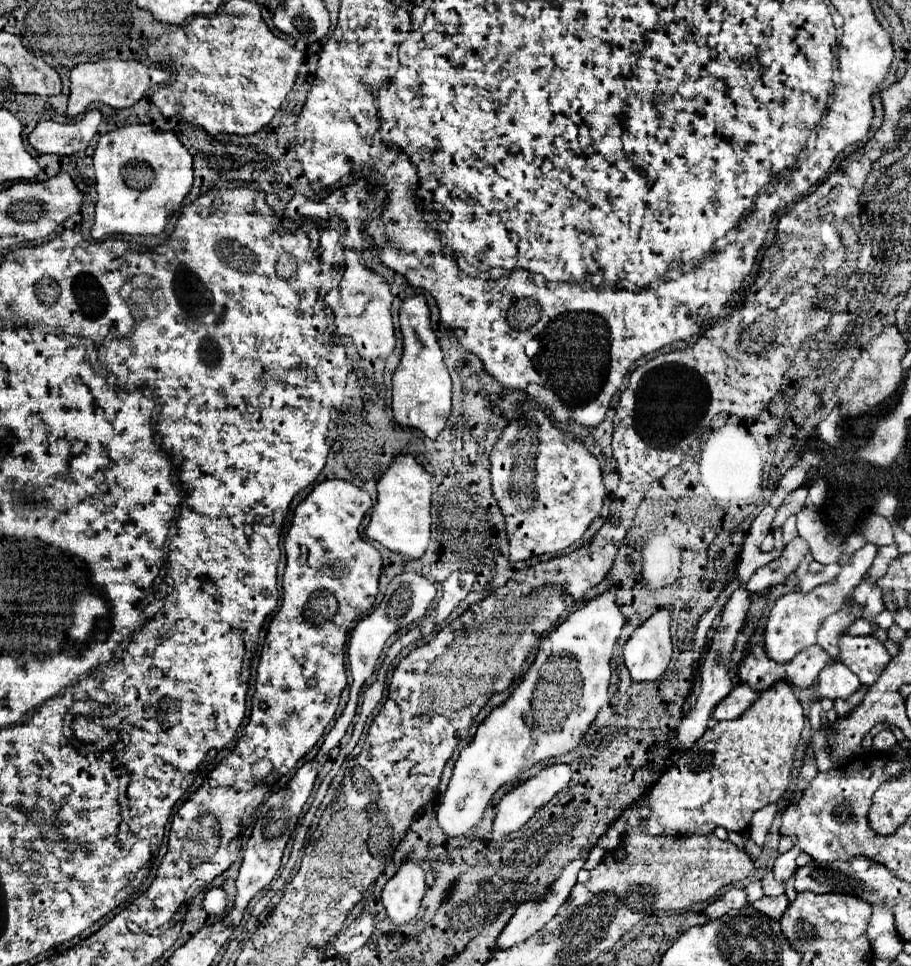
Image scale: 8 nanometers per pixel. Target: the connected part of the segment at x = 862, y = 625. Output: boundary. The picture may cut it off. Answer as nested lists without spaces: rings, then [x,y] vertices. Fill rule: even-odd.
[[[857,618],[857,620],[849,626],[849,630],[847,630],[847,632],[849,632],[849,634],[855,634],[855,636],[859,636],[859,634],[867,636],[867,634],[873,634],[873,628],[871,628],[871,624],[869,624],[867,620]]]

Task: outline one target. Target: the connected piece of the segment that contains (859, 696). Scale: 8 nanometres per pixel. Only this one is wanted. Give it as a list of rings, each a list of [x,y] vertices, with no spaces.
[[[861,686],[861,690],[859,692],[855,692],[853,696],[849,696],[849,698],[845,698],[845,700],[835,700],[835,712],[837,712],[837,716],[839,718],[843,718],[847,712],[853,712],[859,704],[861,704],[861,700],[863,700],[863,696],[865,696],[865,692],[867,692],[867,688],[865,686]]]

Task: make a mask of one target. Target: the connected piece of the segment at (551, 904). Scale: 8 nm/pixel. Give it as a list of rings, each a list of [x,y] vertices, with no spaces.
[[[573,860],[563,868],[563,874],[551,884],[549,894],[541,900],[529,900],[517,908],[509,924],[503,928],[497,940],[497,950],[511,948],[529,940],[535,932],[539,932],[559,910],[559,906],[567,900],[573,884],[577,882],[577,872],[583,868],[585,860]]]

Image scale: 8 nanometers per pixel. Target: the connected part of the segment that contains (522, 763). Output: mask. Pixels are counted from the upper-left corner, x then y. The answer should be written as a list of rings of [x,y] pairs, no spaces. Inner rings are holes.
[[[607,590],[607,592],[591,598],[583,608],[575,610],[559,628],[555,628],[553,632],[549,632],[549,636],[545,636],[541,640],[537,658],[535,658],[533,666],[529,668],[529,672],[525,674],[523,682],[513,690],[511,698],[503,706],[495,708],[485,718],[485,722],[477,728],[473,742],[467,748],[463,748],[463,752],[453,768],[449,788],[447,788],[443,802],[439,804],[439,810],[437,810],[437,822],[445,836],[459,838],[459,836],[473,834],[475,826],[483,818],[483,812],[491,804],[493,794],[501,786],[515,782],[521,772],[529,770],[531,766],[535,766],[539,762],[547,762],[551,758],[569,754],[583,742],[583,738],[591,730],[599,710],[603,706],[607,706],[607,702],[609,702],[609,696],[607,696],[609,676],[611,676],[609,662],[611,662],[613,646],[619,638],[623,624],[625,624],[625,618],[615,604],[615,592]]]

